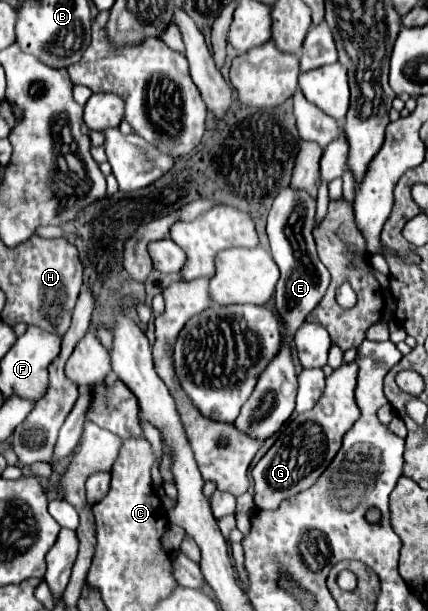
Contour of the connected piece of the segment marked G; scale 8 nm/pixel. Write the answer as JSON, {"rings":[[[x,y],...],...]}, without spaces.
{"rings":[[[350,362],[350,364],[342,364],[340,368],[336,368],[328,378],[326,378],[326,388],[324,394],[320,396],[318,404],[310,410],[304,412],[302,416],[294,416],[278,434],[278,440],[274,442],[274,446],[262,456],[262,460],[254,466],[252,476],[254,476],[254,504],[258,510],[276,510],[284,500],[300,494],[302,490],[308,490],[310,486],[316,484],[316,480],[322,476],[322,472],[330,466],[332,458],[336,456],[336,452],[340,450],[342,444],[342,436],[344,432],[358,420],[360,410],[354,402],[354,388],[356,388],[356,376],[358,376],[358,364]]]}

